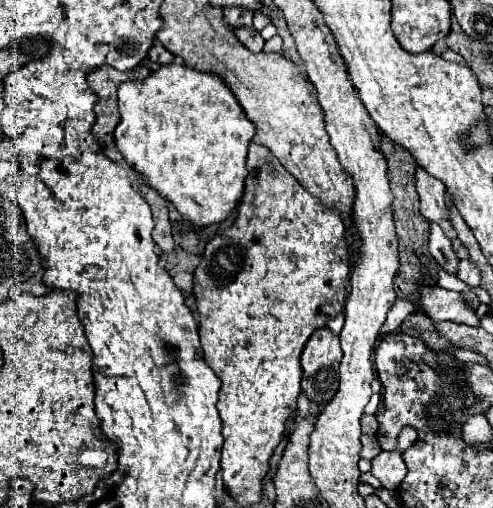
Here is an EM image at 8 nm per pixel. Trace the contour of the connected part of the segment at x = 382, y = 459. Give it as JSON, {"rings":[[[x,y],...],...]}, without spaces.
{"rings":[[[381,451],[371,461],[371,473],[381,481],[385,489],[397,489],[405,477],[405,463],[399,451]]]}

